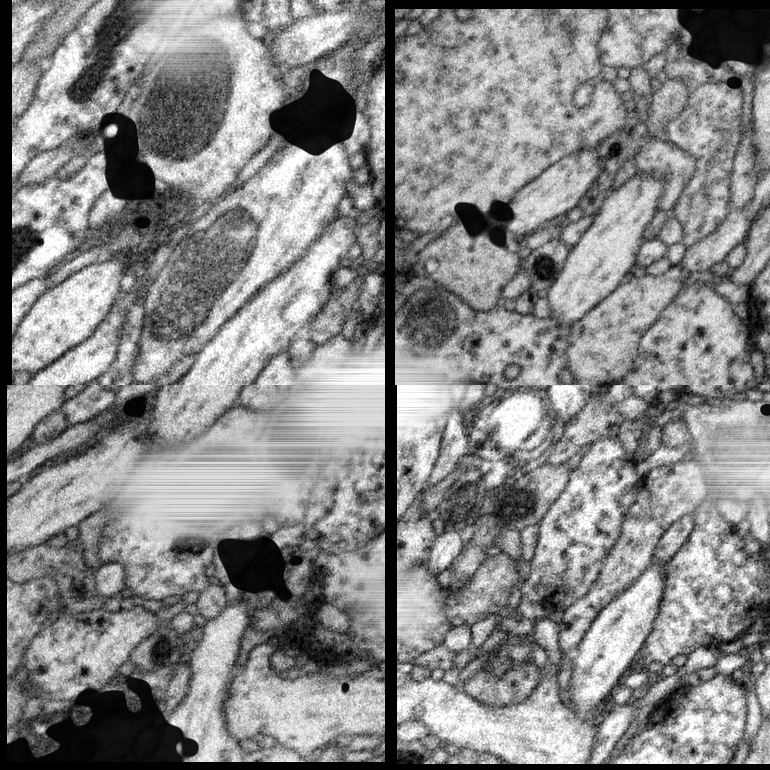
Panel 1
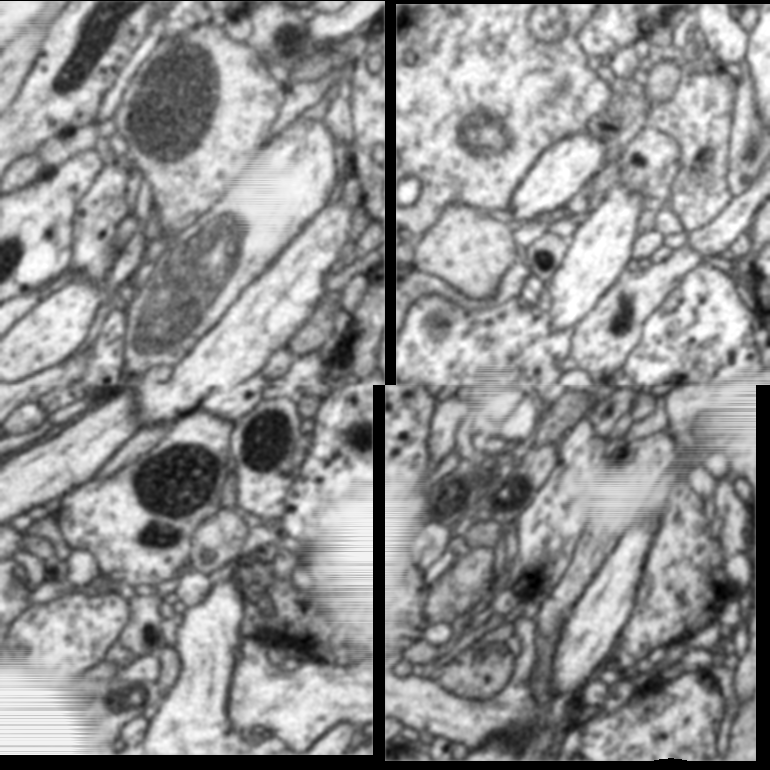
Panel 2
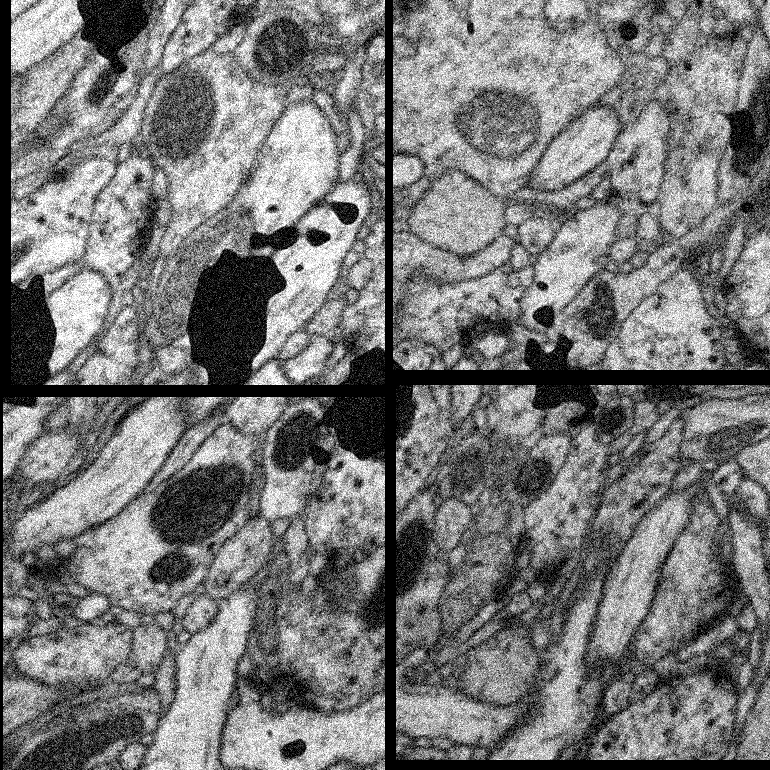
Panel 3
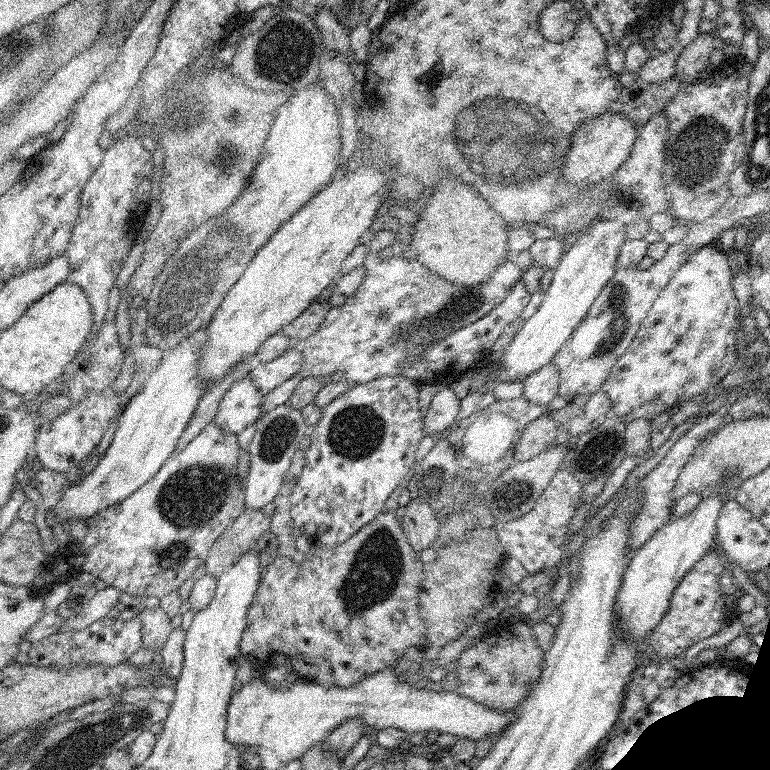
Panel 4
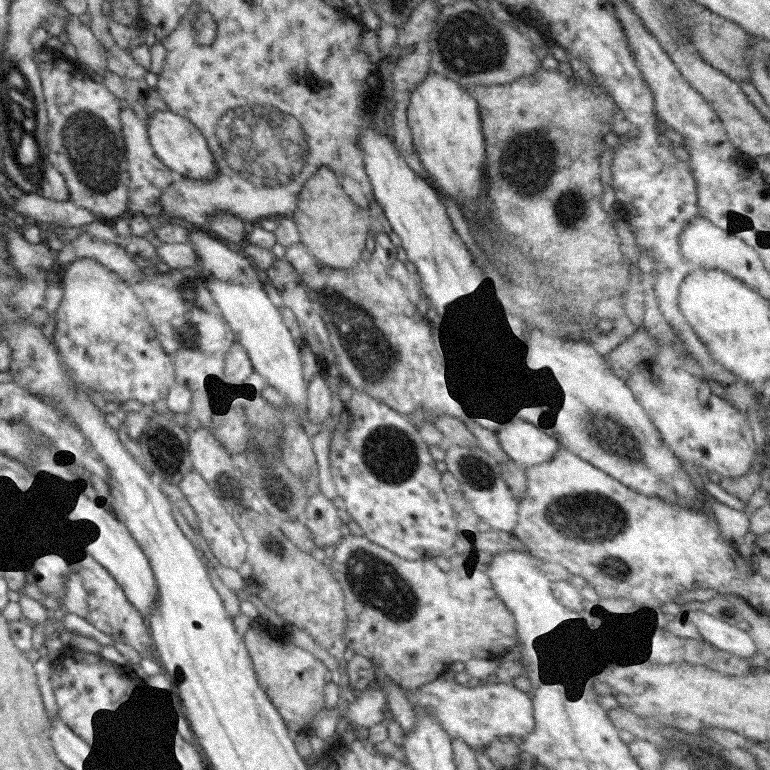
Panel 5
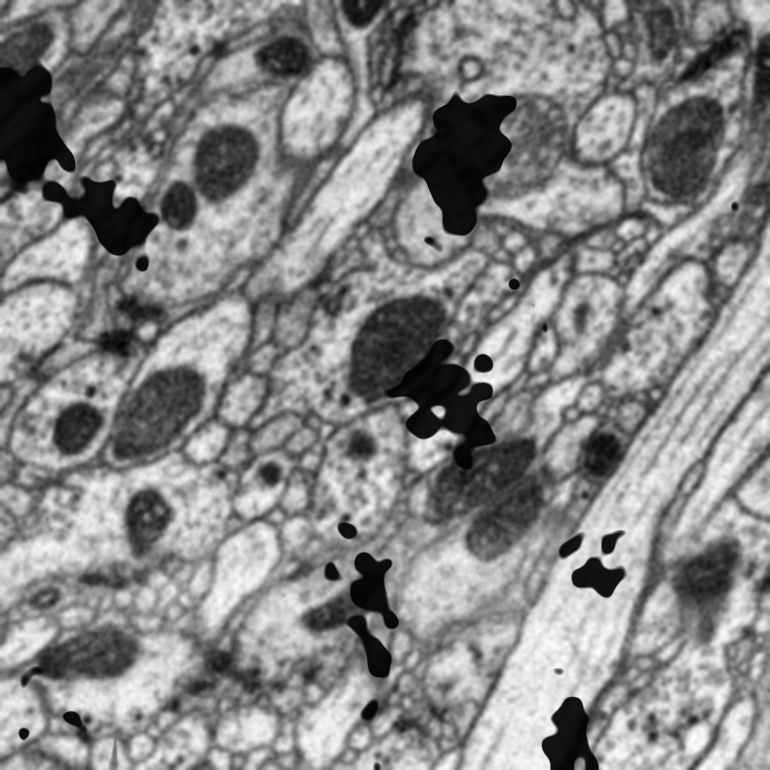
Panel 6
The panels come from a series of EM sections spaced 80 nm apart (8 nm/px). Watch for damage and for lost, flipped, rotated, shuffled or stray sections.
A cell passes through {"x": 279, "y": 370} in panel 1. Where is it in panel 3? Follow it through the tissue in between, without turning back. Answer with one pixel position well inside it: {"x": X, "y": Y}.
{"x": 262, "y": 404}

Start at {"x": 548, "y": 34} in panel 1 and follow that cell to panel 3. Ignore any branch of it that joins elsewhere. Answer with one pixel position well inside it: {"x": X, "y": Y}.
{"x": 439, "y": 107}

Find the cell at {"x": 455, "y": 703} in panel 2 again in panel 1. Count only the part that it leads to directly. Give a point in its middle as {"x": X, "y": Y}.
{"x": 541, "y": 738}

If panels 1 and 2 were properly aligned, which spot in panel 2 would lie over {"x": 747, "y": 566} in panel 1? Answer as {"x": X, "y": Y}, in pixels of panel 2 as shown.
{"x": 717, "y": 539}

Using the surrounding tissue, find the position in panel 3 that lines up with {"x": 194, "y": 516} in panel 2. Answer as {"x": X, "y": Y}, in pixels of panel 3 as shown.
{"x": 217, "y": 535}

